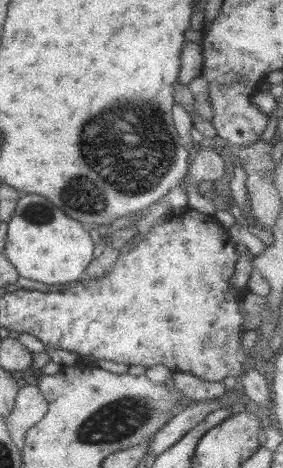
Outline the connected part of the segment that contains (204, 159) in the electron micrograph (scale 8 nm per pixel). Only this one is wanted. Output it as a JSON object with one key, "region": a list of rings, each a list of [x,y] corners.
{"region":[[[200,149],[188,167],[185,181],[189,181],[191,185],[199,186],[205,180],[220,179],[222,175],[226,174],[223,161],[223,158],[215,150]]]}

